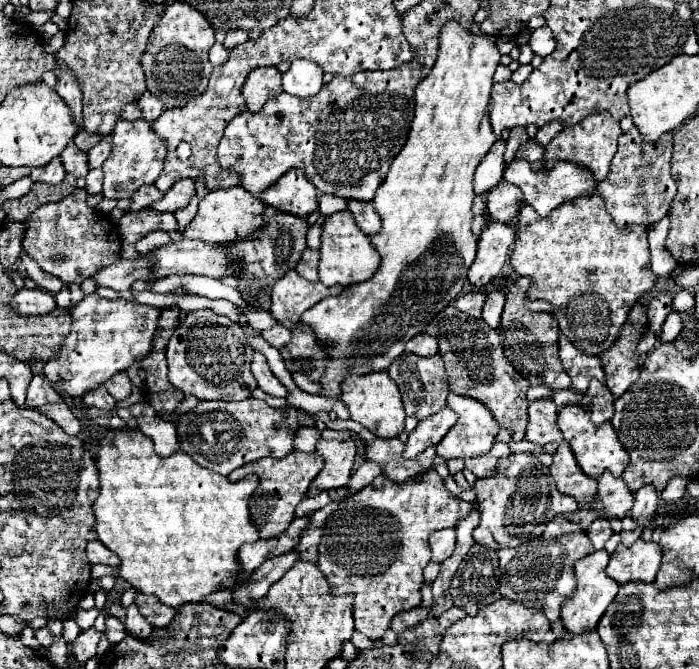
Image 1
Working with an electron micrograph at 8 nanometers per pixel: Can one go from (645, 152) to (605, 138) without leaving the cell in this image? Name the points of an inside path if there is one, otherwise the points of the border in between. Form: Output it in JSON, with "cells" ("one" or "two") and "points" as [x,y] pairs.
{"cells":"two","points":[[597,182],[606,179],[606,175],[608,174],[613,156],[616,154],[617,151],[618,139],[620,138],[620,135],[622,135],[623,133]]}

